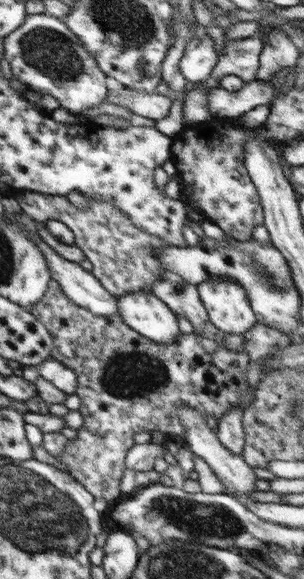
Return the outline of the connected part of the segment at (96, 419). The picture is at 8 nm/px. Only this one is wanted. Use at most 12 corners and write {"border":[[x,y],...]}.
{"border":[[55,279],[28,311],[78,375],[84,422],[56,459],[122,495],[138,433],[254,401],[251,358],[211,336],[154,344]]}

